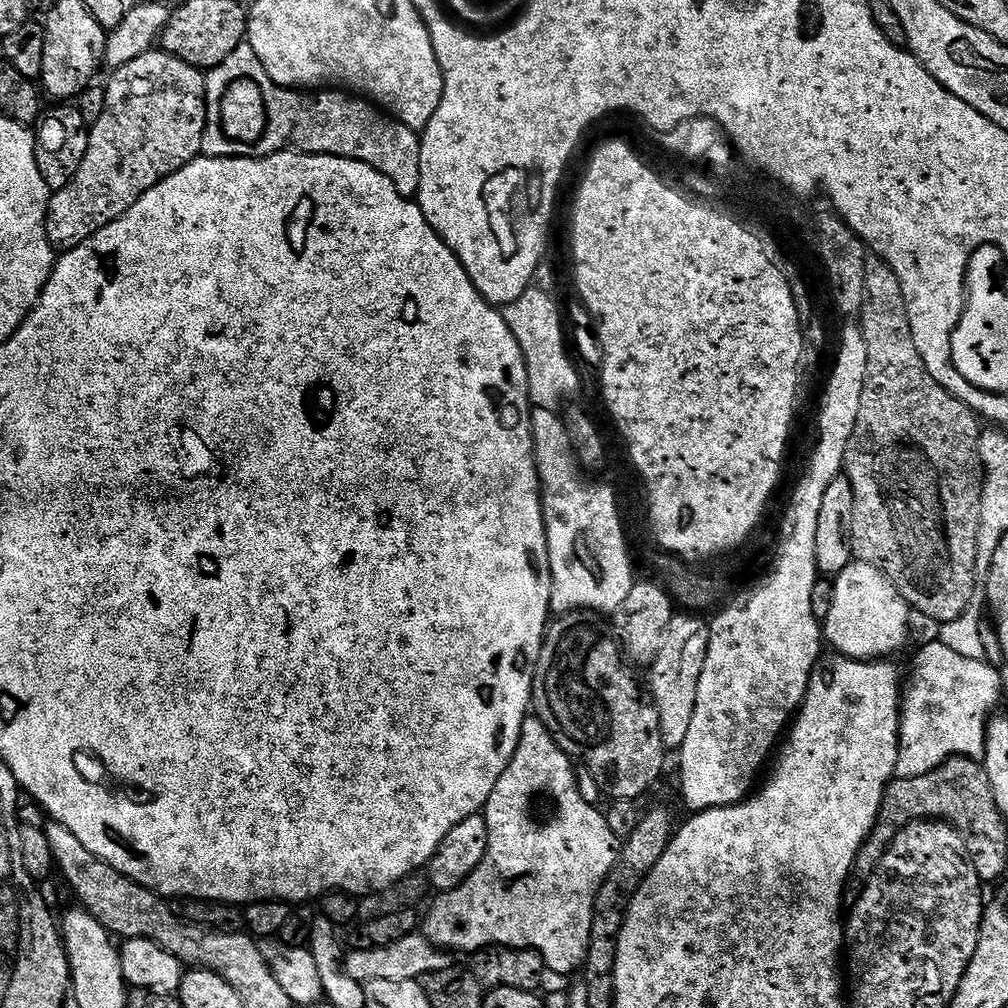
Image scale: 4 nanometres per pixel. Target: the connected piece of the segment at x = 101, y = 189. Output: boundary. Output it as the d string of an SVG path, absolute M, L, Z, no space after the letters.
M153 50L142 54L142 58L134 58L134 62L126 62L126 66L115 69L111 75L112 81L105 87L105 109L88 133L86 158L82 158L78 174L74 174L62 190L52 192L48 202L46 234L53 249L60 254L86 242L98 230L129 212L149 190L202 153L208 103L204 85L206 76L201 69L163 50Z

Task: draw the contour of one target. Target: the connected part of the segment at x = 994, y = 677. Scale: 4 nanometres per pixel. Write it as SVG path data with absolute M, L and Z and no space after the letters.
M939 638L917 650L912 681L907 681L900 705L899 779L930 774L954 756L983 757L988 722L1000 700L1000 671L985 659L962 658L962 654L942 646Z

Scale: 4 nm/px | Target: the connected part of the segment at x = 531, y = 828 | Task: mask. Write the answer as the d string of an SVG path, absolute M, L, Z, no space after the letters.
M534 714L528 715L522 722L522 734L518 738L518 750L514 754L510 766L506 766L502 778L498 778L498 786L494 786L494 794L490 794L488 804L484 807L482 815L486 823L491 826L490 838L486 846L486 858L482 858L478 870L474 870L474 874L470 874L470 878L466 878L466 882L462 882L462 886L458 886L449 892L439 893L435 897L437 900L432 905L430 905L431 903L427 905L427 908L429 907L428 917L425 920L423 917L422 920L423 935L427 936L428 941L436 945L437 948L451 950L453 953L455 953L454 951L464 951L465 954L471 954L479 952L482 948L491 948L493 946L534 948L544 960L544 967L549 973L579 973L584 967L584 959L590 946L590 930L592 929L592 915L594 914L596 895L602 886L602 882L606 882L610 870L616 865L618 841L614 834L610 834L610 826L606 822L604 812L597 805L586 802L586 798L582 798L582 794L578 794L576 768L572 757L567 756L560 749L558 742L554 742L550 730L546 730L544 723Z

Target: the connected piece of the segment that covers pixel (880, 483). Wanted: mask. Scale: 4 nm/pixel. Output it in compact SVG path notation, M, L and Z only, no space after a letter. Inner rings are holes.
M872 254L864 262L864 308L858 314L858 324L866 338L868 361L866 362L866 382L862 390L862 406L858 410L858 422L854 426L854 434L848 443L844 455L843 471L848 477L850 486L854 486L854 526L852 527L852 555L857 561L869 563L877 567L897 588L898 594L905 599L912 610L936 620L937 625L954 622L974 602L972 596L976 592L976 555L978 554L978 526L982 514L982 494L984 493L984 463L978 454L978 438L982 431L981 421L977 413L967 404L963 404L954 394L950 394L926 370L922 362L922 354L918 354L918 346L914 342L914 334L910 330L910 318L906 310L906 302L902 294L902 286L879 256Z

